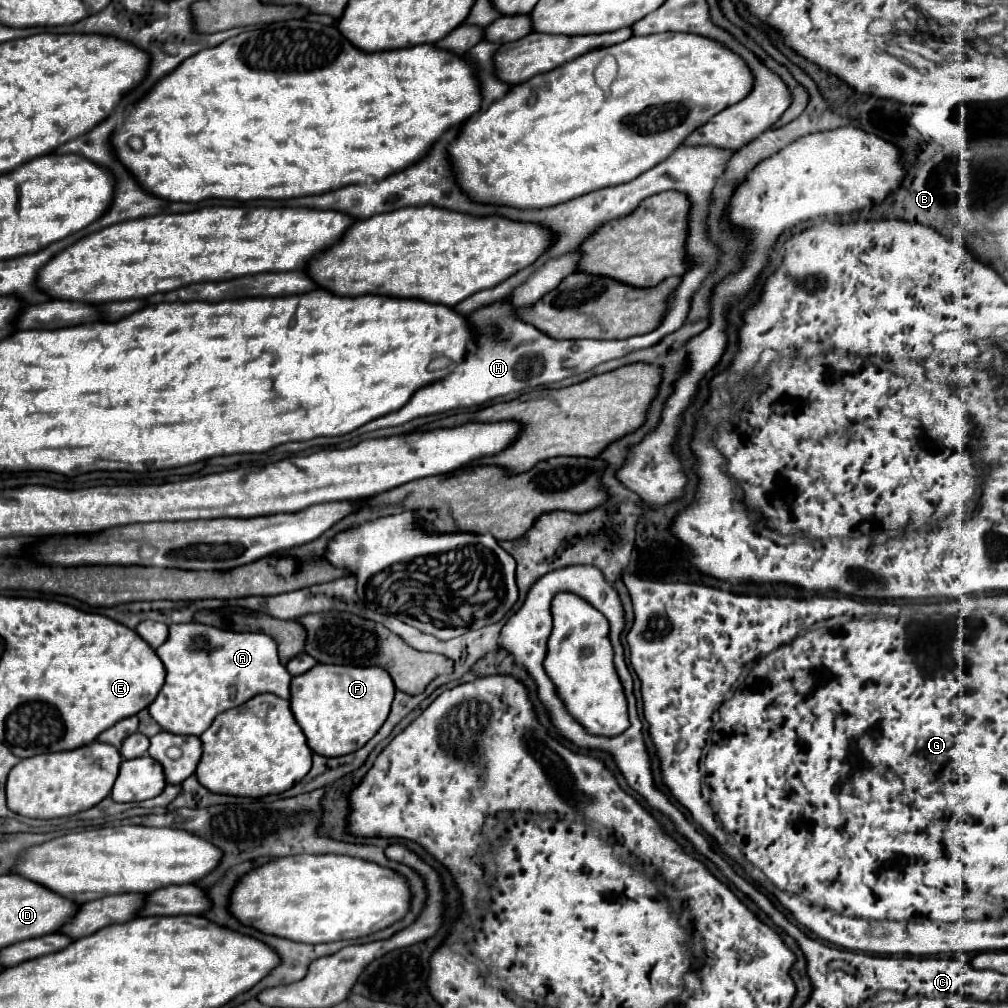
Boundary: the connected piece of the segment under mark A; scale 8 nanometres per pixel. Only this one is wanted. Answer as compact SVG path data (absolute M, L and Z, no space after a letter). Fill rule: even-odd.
M200 623L170 625L168 641L160 645L160 649L156 649L156 655L166 667L166 683L148 707L148 711L164 731L172 731L176 735L202 735L218 713L234 709L258 693L274 693L282 699L290 699L292 675L286 671L284 665L280 665L274 639L264 633L234 633ZM196 641L202 641L204 645L200 653L192 653L192 649L188 649L188 645Z

